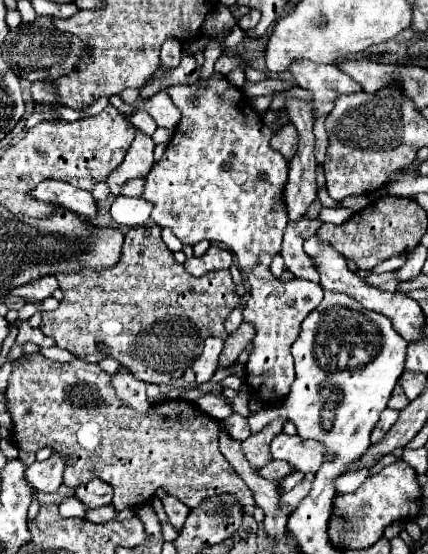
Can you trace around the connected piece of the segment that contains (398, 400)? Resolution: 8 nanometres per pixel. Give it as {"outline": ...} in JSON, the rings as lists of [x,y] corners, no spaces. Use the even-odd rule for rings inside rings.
{"outline":[[[396,385],[396,387],[394,387],[394,393],[392,393],[392,399],[390,399],[390,403],[388,403],[388,407],[390,407],[390,409],[396,409],[396,411],[402,411],[408,403],[410,403],[410,399],[404,395],[402,387]]]}

